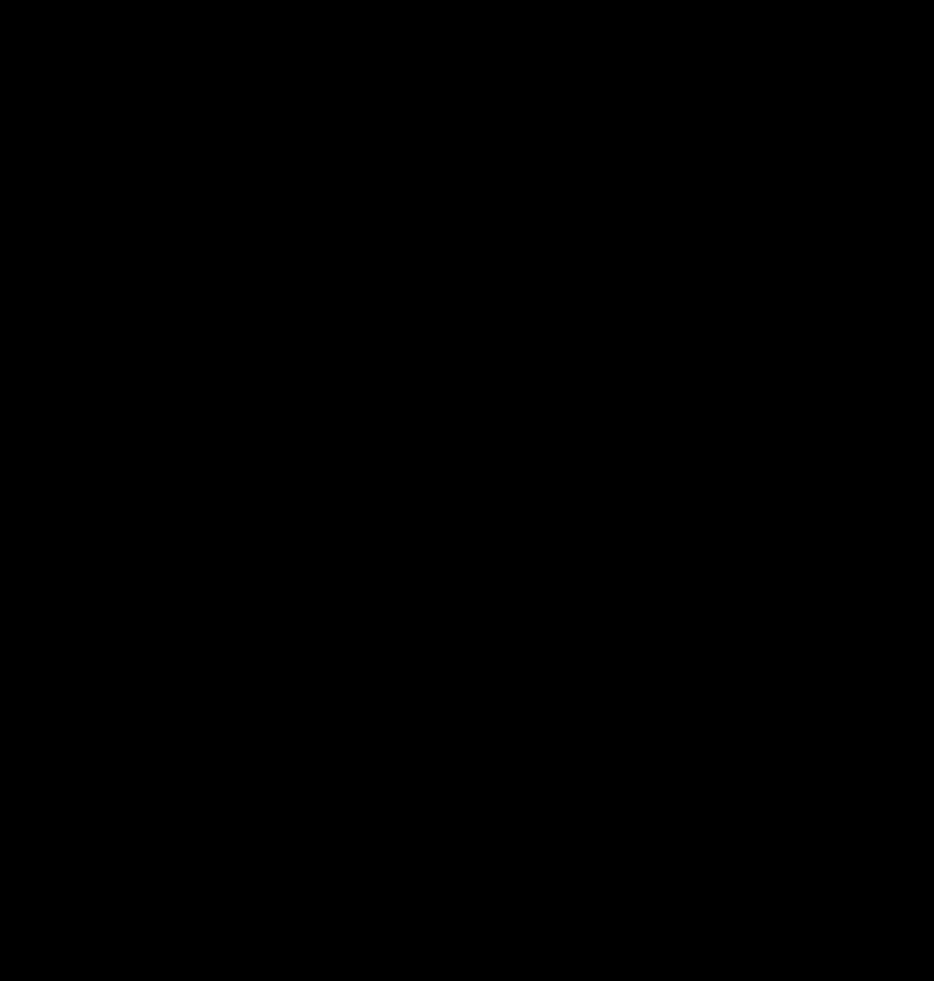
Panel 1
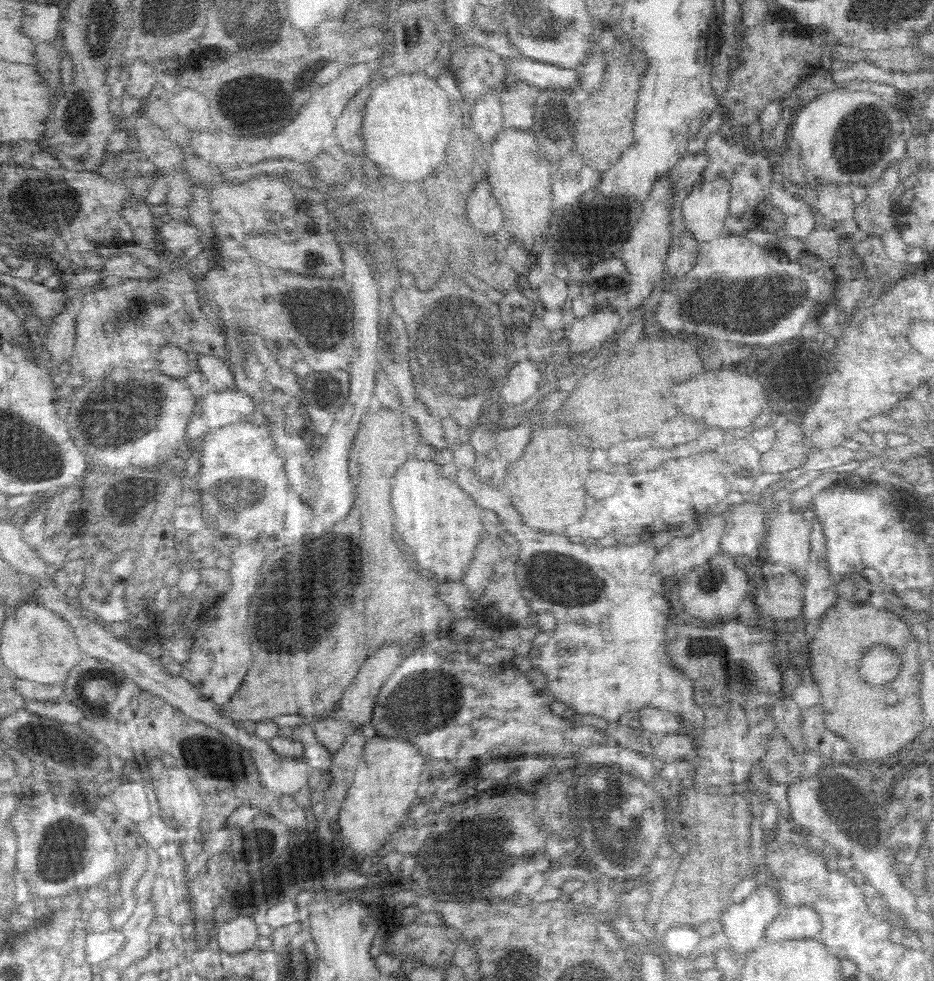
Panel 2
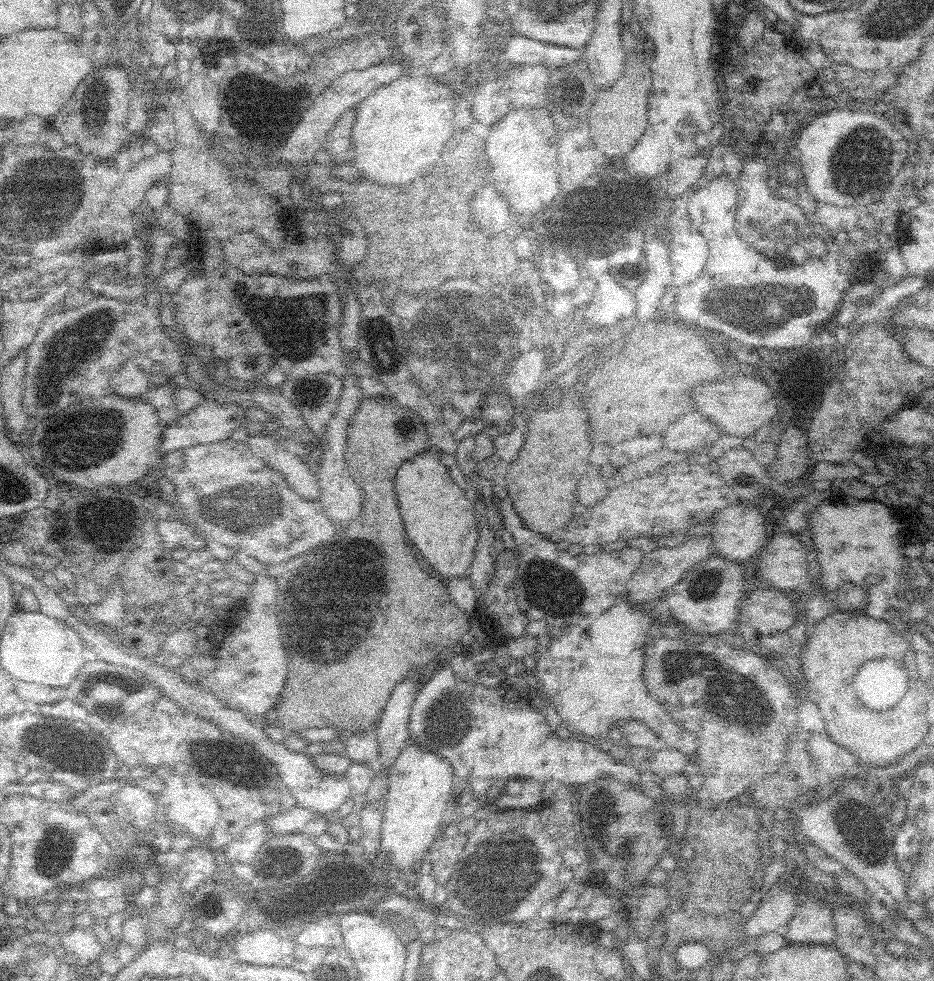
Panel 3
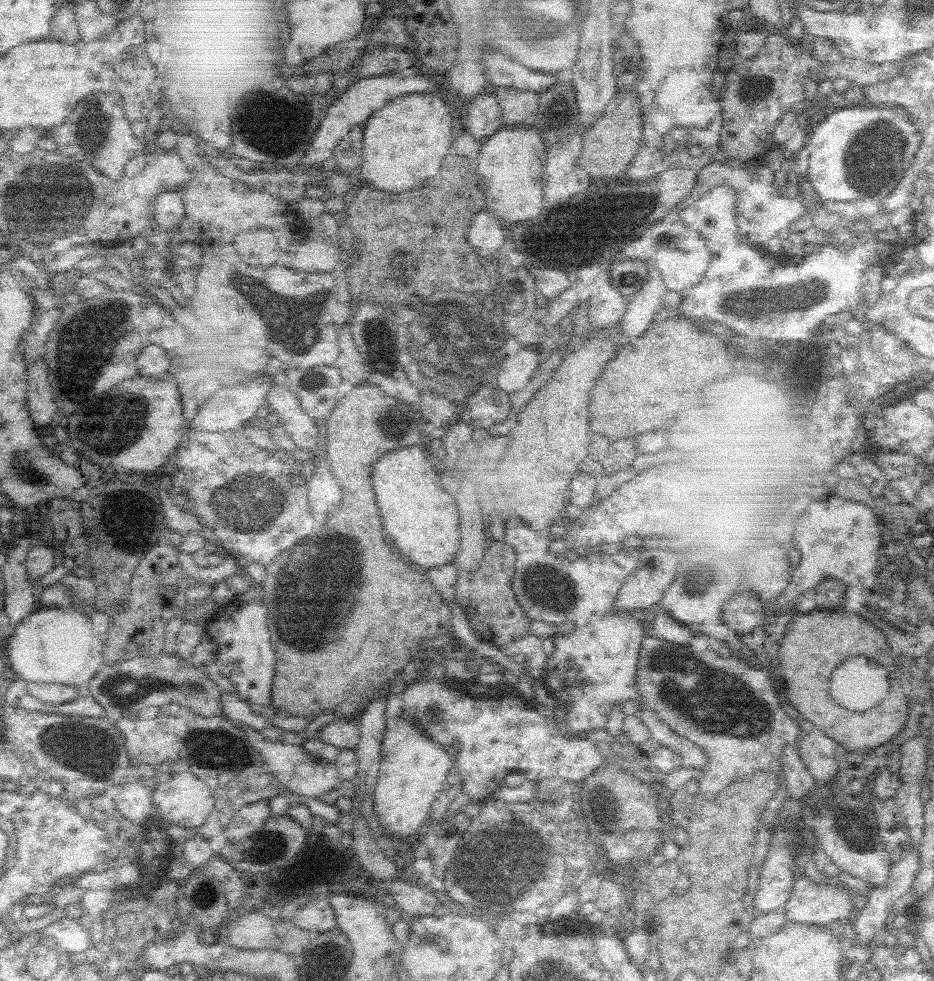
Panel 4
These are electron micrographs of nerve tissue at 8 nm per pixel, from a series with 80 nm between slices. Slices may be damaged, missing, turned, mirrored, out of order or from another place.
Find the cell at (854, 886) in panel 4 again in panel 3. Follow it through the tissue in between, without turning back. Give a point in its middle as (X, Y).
(812, 926)

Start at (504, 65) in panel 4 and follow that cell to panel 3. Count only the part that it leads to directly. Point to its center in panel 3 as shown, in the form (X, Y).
(521, 51)

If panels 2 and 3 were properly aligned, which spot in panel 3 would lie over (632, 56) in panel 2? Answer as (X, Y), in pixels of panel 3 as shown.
(645, 42)

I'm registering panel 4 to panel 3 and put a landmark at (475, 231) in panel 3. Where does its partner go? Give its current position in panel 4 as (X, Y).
(469, 243)

